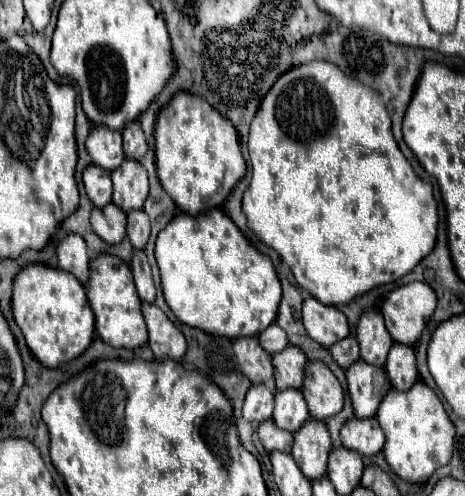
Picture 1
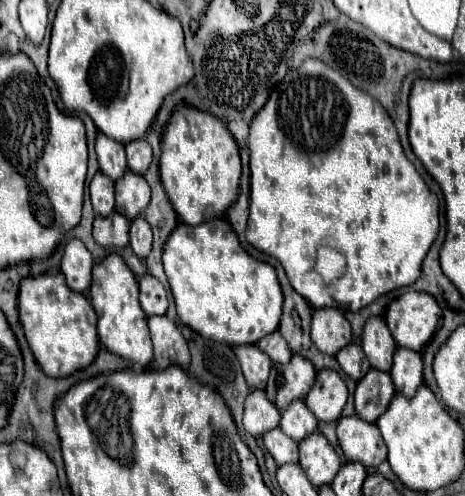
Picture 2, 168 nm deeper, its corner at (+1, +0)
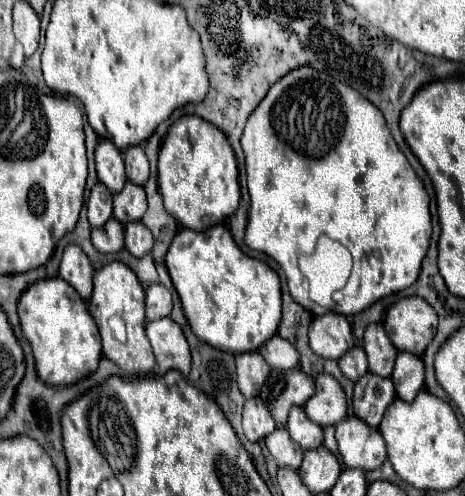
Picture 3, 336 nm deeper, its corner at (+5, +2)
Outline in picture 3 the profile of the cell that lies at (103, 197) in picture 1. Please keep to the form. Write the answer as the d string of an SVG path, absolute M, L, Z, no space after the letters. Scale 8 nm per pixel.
M95 184L89 202L87 202L87 218L93 228L101 228L111 218L113 206L111 206L111 192L103 184Z

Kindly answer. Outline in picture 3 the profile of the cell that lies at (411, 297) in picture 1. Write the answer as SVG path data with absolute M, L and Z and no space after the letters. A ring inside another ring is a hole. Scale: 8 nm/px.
M403 298L387 310L385 332L399 352L421 356L437 330L435 310L421 298ZM413 346L419 348L413 348Z

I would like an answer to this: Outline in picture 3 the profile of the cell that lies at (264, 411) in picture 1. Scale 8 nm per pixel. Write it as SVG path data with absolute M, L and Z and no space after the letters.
M259 396L249 398L243 410L243 432L249 442L259 442L275 430L275 420Z

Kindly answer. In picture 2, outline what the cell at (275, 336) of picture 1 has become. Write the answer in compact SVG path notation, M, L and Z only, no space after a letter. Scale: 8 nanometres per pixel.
M275 330L271 334L267 334L265 338L261 338L257 342L257 346L273 360L273 362L289 362L289 358L293 356L293 352L289 350L285 338Z

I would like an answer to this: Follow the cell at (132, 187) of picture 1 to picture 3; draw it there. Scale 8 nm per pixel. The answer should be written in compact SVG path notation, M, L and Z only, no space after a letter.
M127 182L121 192L113 196L113 218L121 224L141 220L147 210L147 196L143 186Z

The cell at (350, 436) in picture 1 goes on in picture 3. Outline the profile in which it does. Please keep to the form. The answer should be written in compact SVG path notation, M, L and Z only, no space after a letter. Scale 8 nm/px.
M345 418L335 426L339 454L347 468L361 468L365 472L381 468L387 458L387 446L379 430L369 428L359 418Z

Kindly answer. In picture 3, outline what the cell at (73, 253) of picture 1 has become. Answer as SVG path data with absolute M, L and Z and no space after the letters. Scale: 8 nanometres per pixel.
M69 244L65 248L61 268L59 268L59 276L63 280L67 280L83 300L91 298L91 292L93 292L93 282L91 282L93 266L91 266L89 258L85 256L85 252L77 244Z

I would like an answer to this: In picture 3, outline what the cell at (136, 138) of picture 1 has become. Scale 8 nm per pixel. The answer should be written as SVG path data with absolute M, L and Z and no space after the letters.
M143 146L127 148L123 152L123 160L125 160L125 168L127 168L127 178L133 184L143 186L149 180L149 162L147 162Z

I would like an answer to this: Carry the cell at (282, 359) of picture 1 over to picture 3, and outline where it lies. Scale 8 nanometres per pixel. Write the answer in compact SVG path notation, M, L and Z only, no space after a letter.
M301 370L291 372L273 372L263 384L261 400L271 410L277 424L287 424L287 414L291 406L305 406L305 402L313 396L315 382Z

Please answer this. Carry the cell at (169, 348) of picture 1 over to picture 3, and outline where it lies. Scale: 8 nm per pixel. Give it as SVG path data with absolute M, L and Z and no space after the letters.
M163 318L149 322L145 332L157 358L157 374L163 376L169 370L179 370L187 376L191 368L191 352L179 324L171 318Z

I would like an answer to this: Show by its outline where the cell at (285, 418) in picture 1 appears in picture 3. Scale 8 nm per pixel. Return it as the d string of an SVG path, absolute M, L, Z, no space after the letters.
M295 406L289 412L289 420L287 420L287 430L291 434L291 438L303 448L303 450L311 450L311 448L319 448L319 444L323 444L323 428L319 424L315 424L303 408Z

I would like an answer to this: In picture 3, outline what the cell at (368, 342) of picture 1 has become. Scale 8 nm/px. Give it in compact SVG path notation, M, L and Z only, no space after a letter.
M369 324L365 330L365 338L363 338L363 350L367 354L369 360L369 372L389 378L395 366L395 356L397 350L391 344L389 336L385 334L381 324Z

